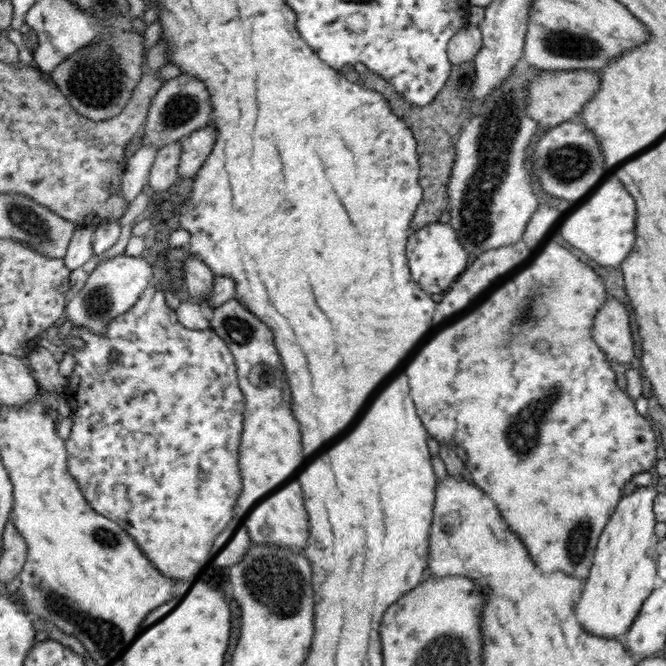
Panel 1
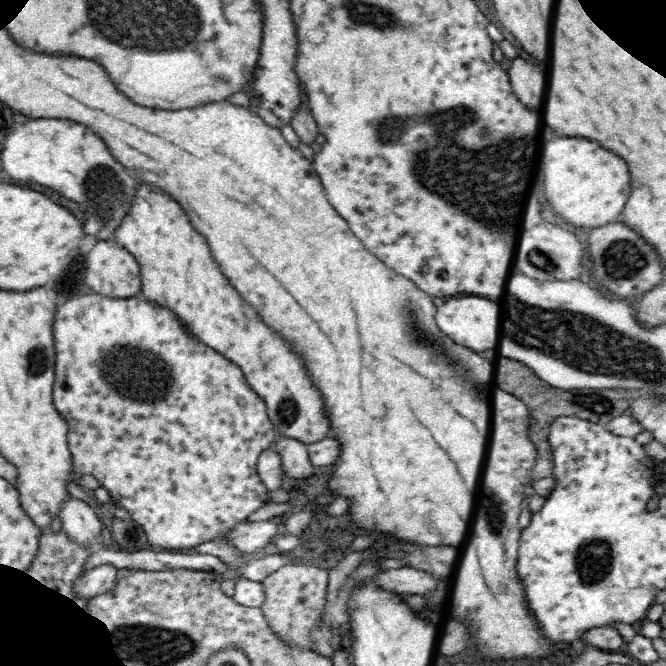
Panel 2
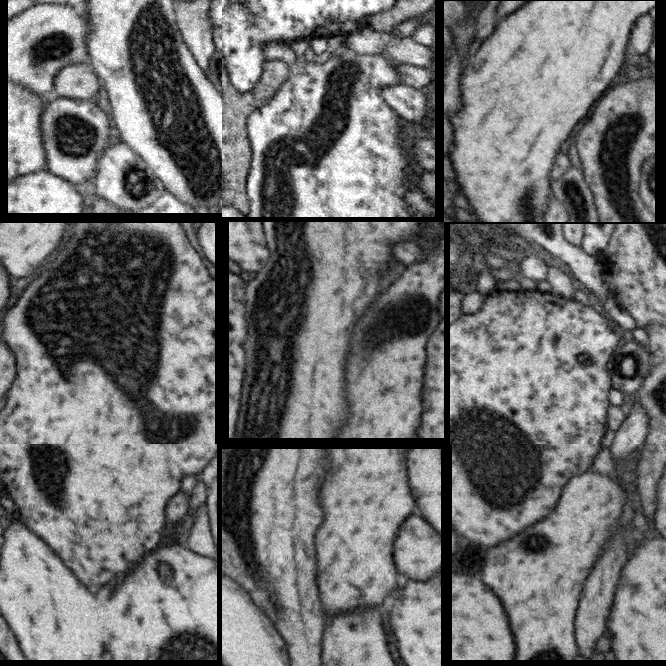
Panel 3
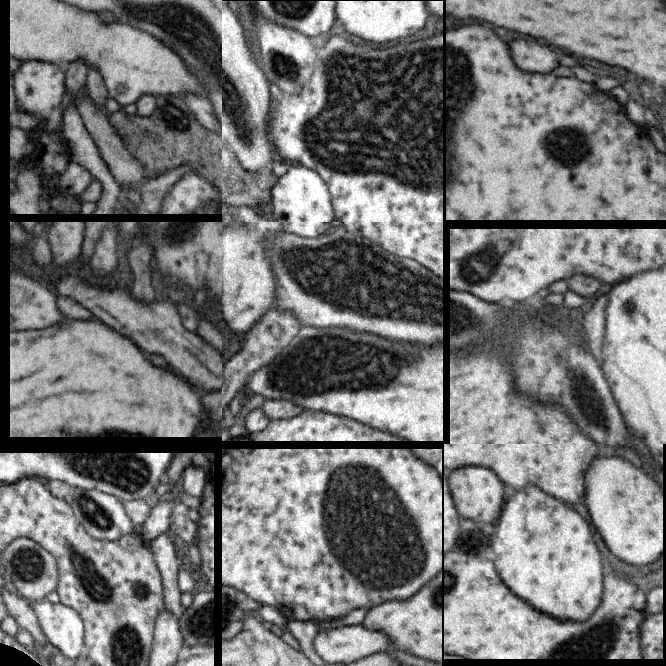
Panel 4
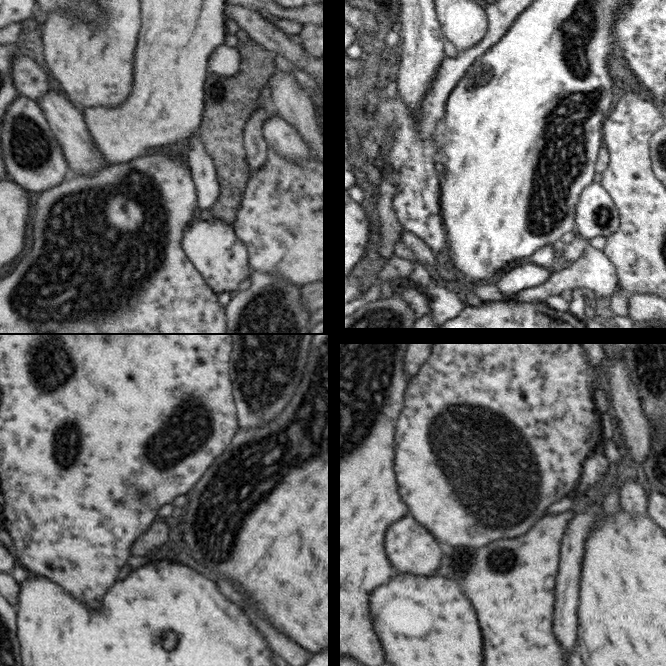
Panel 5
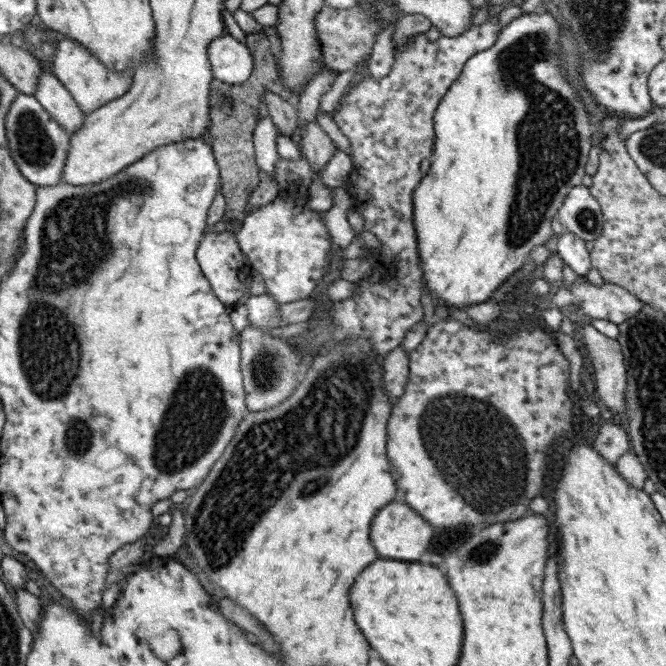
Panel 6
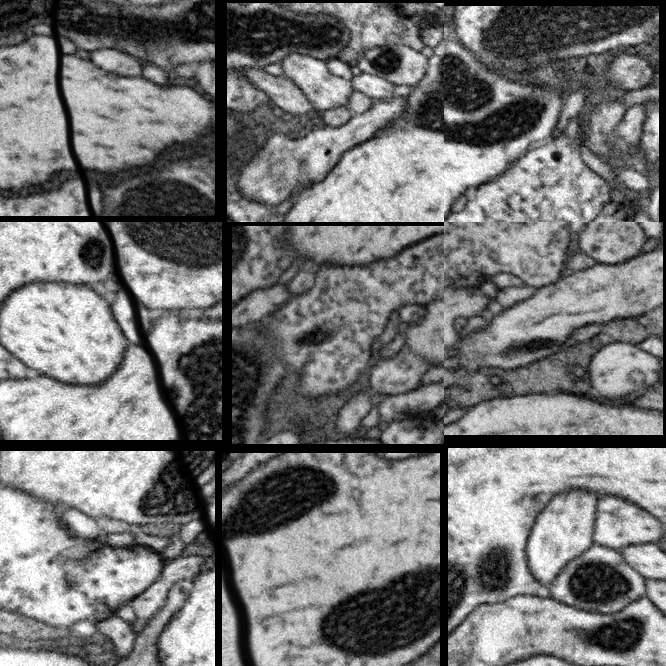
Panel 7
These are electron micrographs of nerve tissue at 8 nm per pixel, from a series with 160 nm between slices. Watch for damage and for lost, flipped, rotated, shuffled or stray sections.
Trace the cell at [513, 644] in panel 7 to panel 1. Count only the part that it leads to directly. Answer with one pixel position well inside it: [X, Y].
[571, 25]

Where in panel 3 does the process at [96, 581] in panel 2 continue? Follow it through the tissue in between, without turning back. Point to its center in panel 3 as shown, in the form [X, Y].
[661, 343]

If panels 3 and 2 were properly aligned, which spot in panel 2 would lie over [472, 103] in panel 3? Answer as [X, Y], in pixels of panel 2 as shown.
[428, 601]

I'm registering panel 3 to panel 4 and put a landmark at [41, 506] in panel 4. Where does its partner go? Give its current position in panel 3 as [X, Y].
[597, 156]

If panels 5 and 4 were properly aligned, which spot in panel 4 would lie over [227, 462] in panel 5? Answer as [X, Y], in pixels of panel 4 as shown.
[498, 309]

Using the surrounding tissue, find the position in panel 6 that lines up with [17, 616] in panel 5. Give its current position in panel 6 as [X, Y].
[22, 615]

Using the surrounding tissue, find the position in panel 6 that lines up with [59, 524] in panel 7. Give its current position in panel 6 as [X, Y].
[217, 648]

